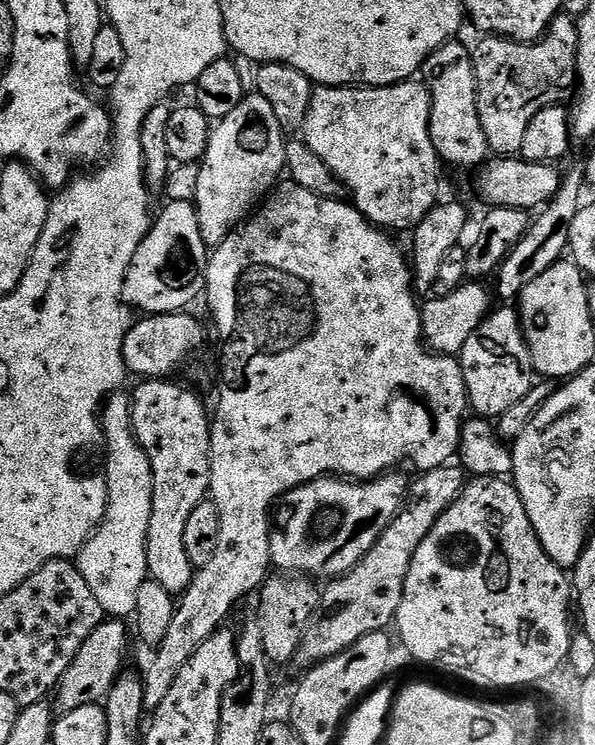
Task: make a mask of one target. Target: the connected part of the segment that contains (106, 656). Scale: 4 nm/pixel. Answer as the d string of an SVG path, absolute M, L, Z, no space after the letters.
M108 618L86 638L82 650L70 662L70 670L66 670L60 679L60 687L54 693L54 704L61 713L76 711L79 707L100 704L107 700L110 690L116 685L125 671L124 659L128 656L128 628L123 619Z

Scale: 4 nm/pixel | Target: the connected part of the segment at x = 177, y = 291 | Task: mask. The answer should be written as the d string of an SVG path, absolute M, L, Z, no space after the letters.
M169 201L165 205L135 251L123 283L122 302L148 316L181 313L207 287L210 250L202 238L195 205L188 201Z

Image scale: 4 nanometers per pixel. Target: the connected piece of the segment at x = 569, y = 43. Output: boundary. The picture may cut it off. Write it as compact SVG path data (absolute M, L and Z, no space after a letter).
M561 14L553 20L547 32L540 37L539 40L530 44L520 44L517 40L506 40L502 36L495 34L488 34L483 37L484 41L481 42L477 48L471 49L472 65L474 66L474 74L476 75L476 105L478 106L478 118L482 126L482 134L486 134L486 142L489 149L497 157L512 158L519 153L522 146L522 138L526 138L526 126L530 126L530 122L539 117L543 108L550 108L564 102L564 99L573 95L576 86L576 59L578 58L578 30L576 29L576 20L573 17L568 17L567 14Z

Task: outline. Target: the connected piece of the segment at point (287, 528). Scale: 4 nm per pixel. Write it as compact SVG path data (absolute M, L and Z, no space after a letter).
M393 470L377 476L375 480L353 482L348 478L321 478L303 484L301 488L290 490L280 497L270 520L268 537L272 564L281 573L299 574L305 578L344 576L378 542L378 538L390 526L390 522L406 503L410 492L409 477L404 477L400 470Z

